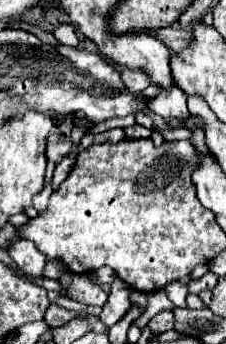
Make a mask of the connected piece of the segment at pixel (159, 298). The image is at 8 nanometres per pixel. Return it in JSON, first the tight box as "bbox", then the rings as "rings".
{"bbox":[133,290,175,328],"rings":[[[165,290],[151,292],[151,294],[149,294],[149,306],[147,306],[147,310],[145,310],[133,324],[137,324],[139,328],[143,328],[153,314],[157,314],[157,312],[161,312],[161,310],[173,310],[173,308],[175,308],[175,304],[167,298]]]}

